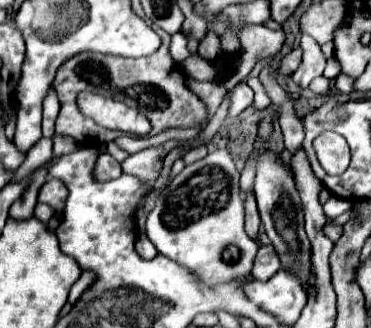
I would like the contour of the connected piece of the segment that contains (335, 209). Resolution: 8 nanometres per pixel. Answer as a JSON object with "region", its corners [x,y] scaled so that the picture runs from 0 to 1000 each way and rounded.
{"region":[[[892,598],[892,604],[871,622],[871,640],[876,640],[876,652],[881,652],[887,665],[908,665],[908,659],[925,652],[930,640],[941,640],[946,628],[951,628],[946,610],[925,610],[925,604],[903,604],[903,598]]]}

